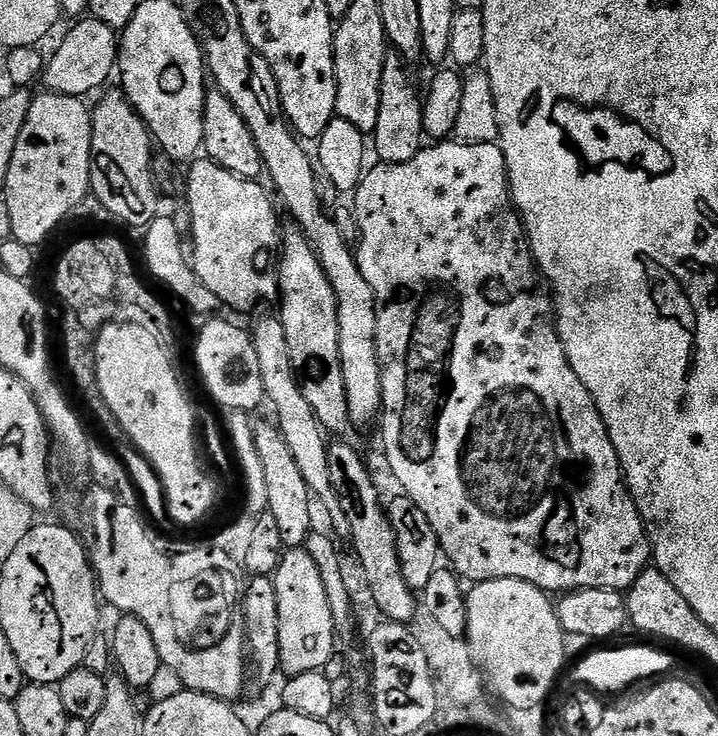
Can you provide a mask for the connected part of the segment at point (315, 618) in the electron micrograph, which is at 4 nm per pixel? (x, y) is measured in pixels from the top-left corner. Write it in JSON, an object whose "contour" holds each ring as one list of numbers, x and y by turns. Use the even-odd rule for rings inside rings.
{"contour":[[304,548,289,549,274,573,278,594,278,644,280,672,285,677,323,670,338,651,338,635,322,574]]}

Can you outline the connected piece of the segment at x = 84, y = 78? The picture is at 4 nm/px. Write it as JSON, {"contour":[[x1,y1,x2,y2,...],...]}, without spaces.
{"contour":[[84,18,77,24,80,25,65,34,64,41,56,48,56,53,47,57,42,84,45,84,43,87,49,92,88,98,91,92,99,93,111,76,113,79,118,68,120,41,117,29,97,20]]}

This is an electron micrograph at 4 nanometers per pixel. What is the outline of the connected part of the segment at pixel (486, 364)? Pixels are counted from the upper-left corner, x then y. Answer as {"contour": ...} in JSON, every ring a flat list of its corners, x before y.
{"contour":[[436,142,431,146,433,148,421,147,410,162,380,162,377,168,369,167,354,193,358,229,356,261,376,295,376,349,382,378,382,415,378,429,384,435,388,468,393,478,404,487,401,488,403,495,409,496,418,510,430,518,441,553,452,571,465,581,518,578,549,594,567,594,580,588,605,588,607,592,623,593,649,567,652,542,638,506,632,501,614,442,610,442,610,434,602,422,602,414,598,414,590,390,582,386,582,378,574,374,574,366,570,366,566,358,560,331,556,329,554,297,532,256,532,243,528,241,524,222,512,202,504,151,499,143]]}

